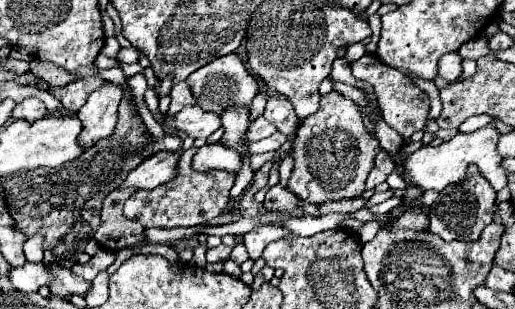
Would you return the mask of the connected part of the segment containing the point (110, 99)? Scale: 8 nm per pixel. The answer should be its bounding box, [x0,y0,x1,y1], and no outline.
[78,83,122,147]

